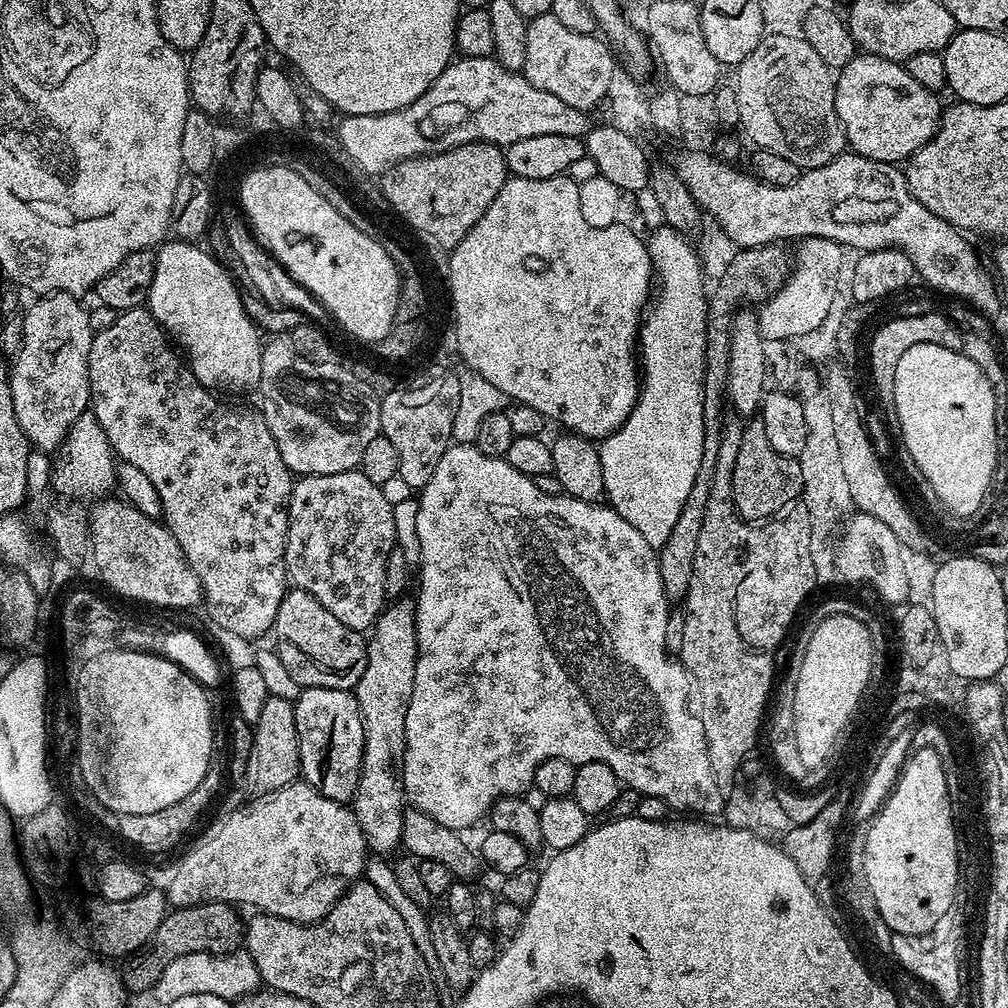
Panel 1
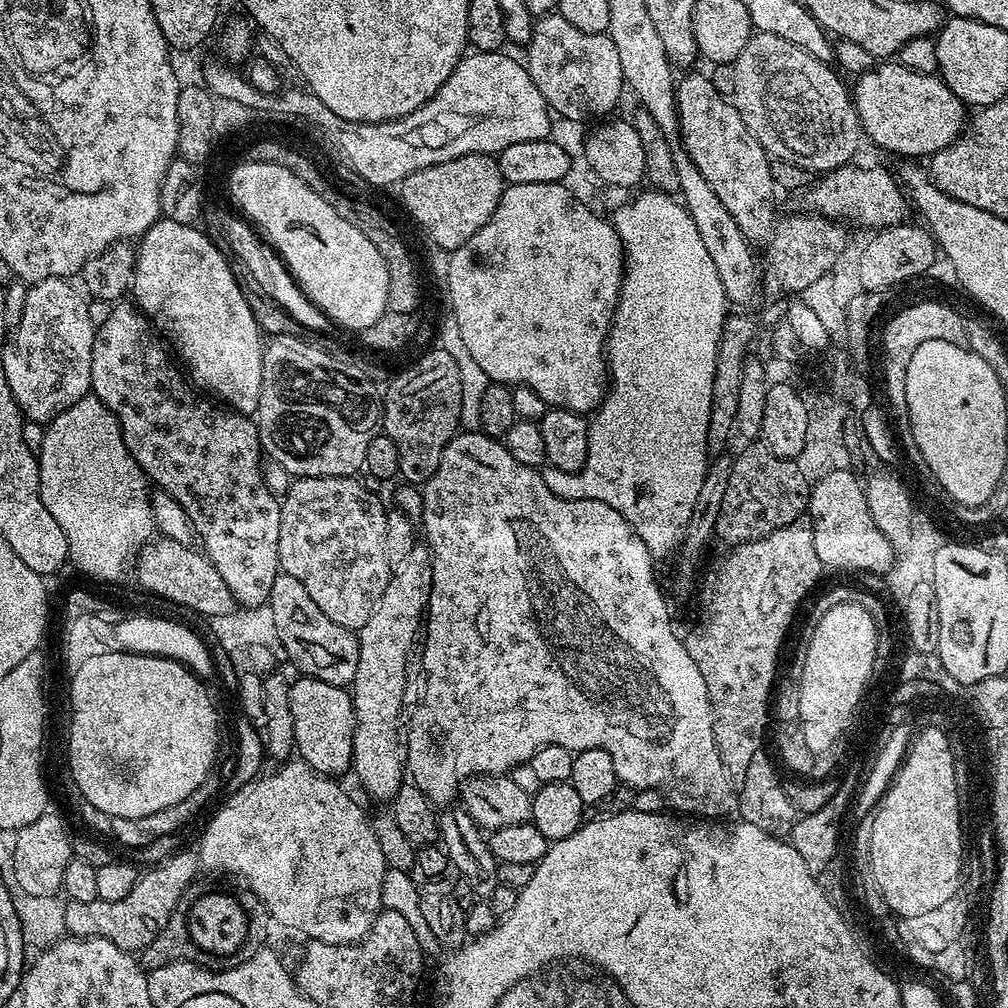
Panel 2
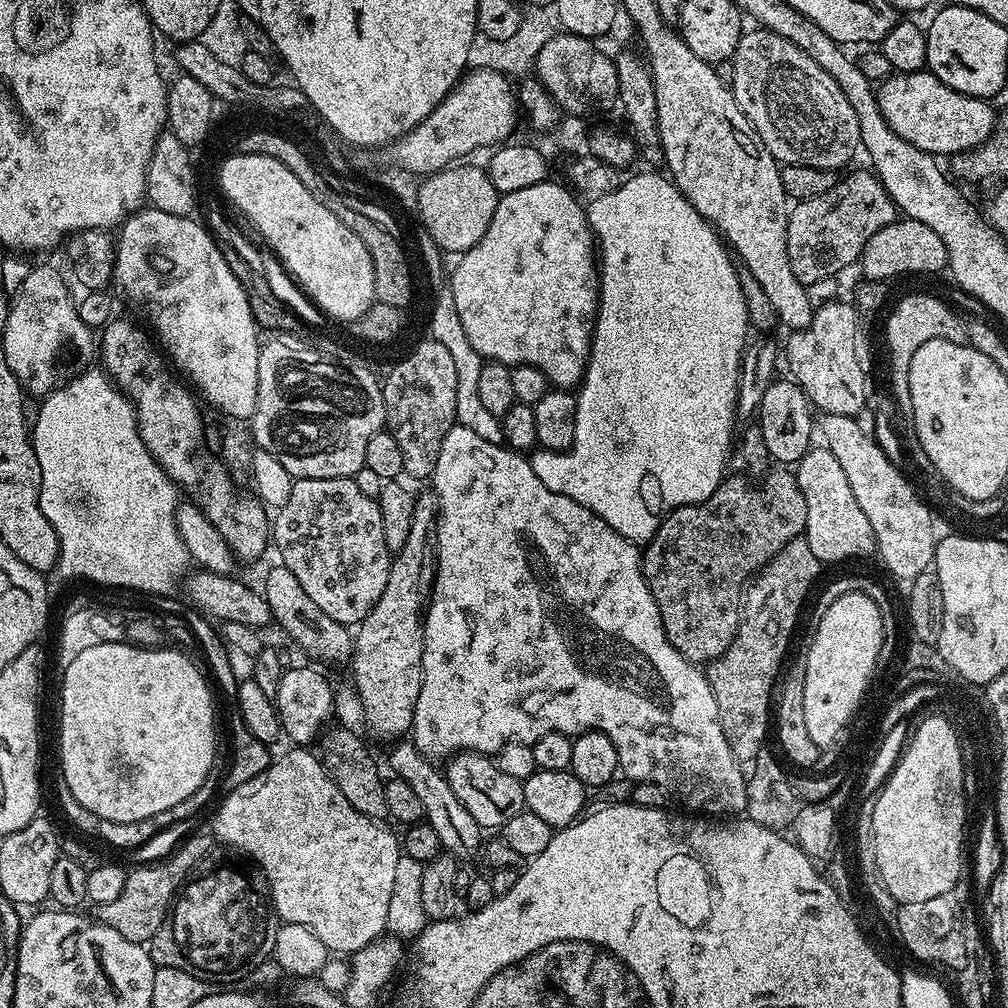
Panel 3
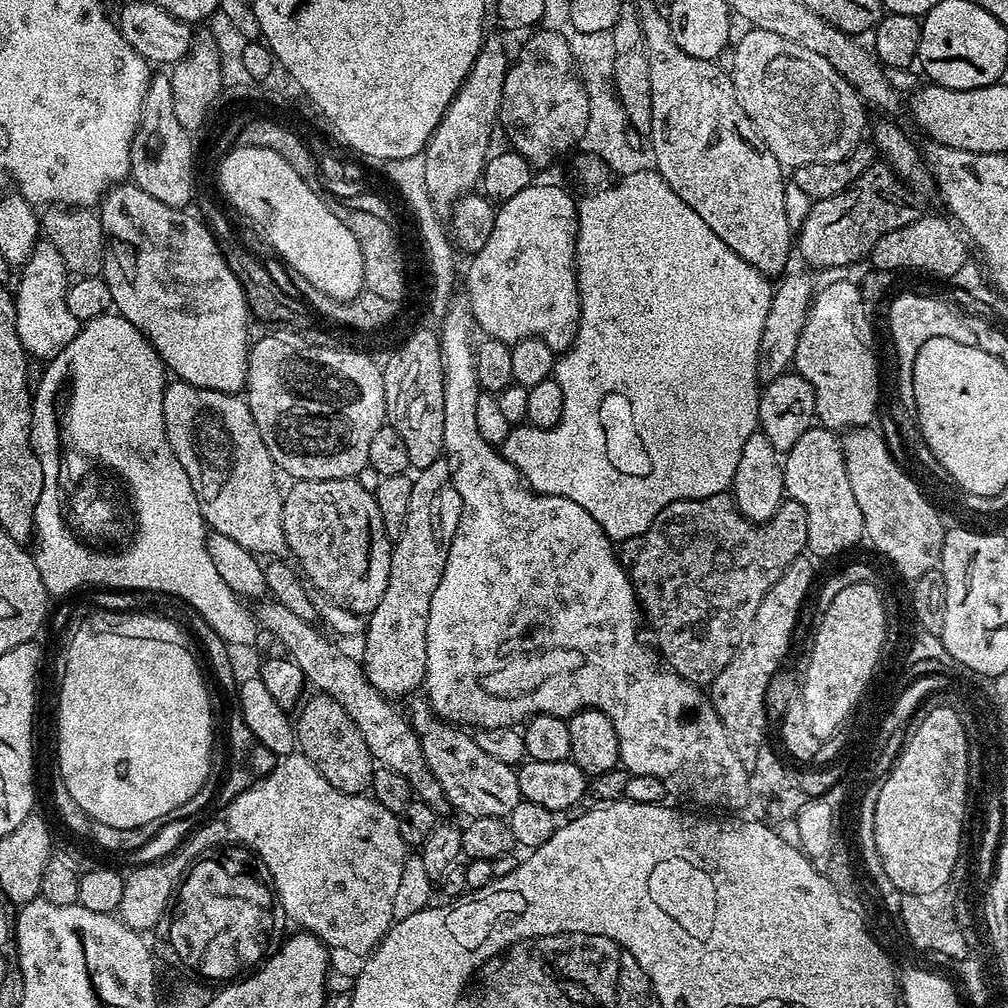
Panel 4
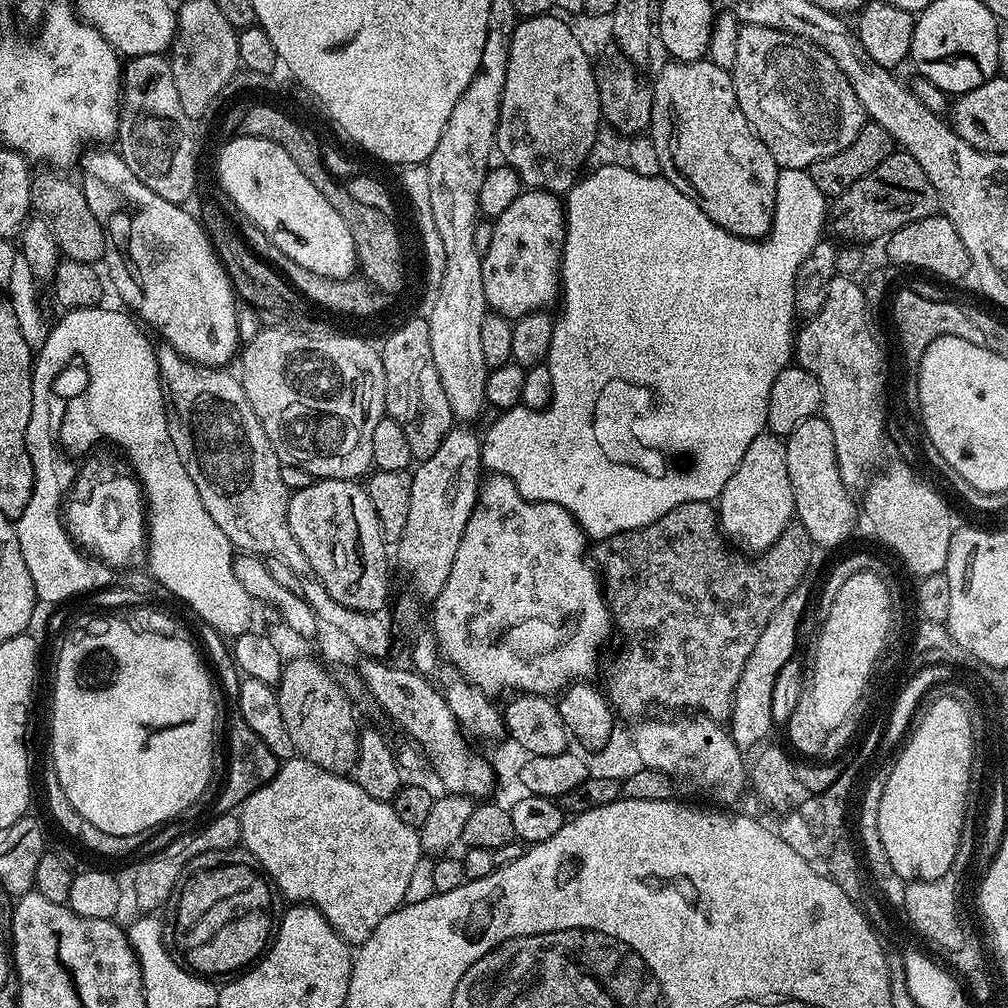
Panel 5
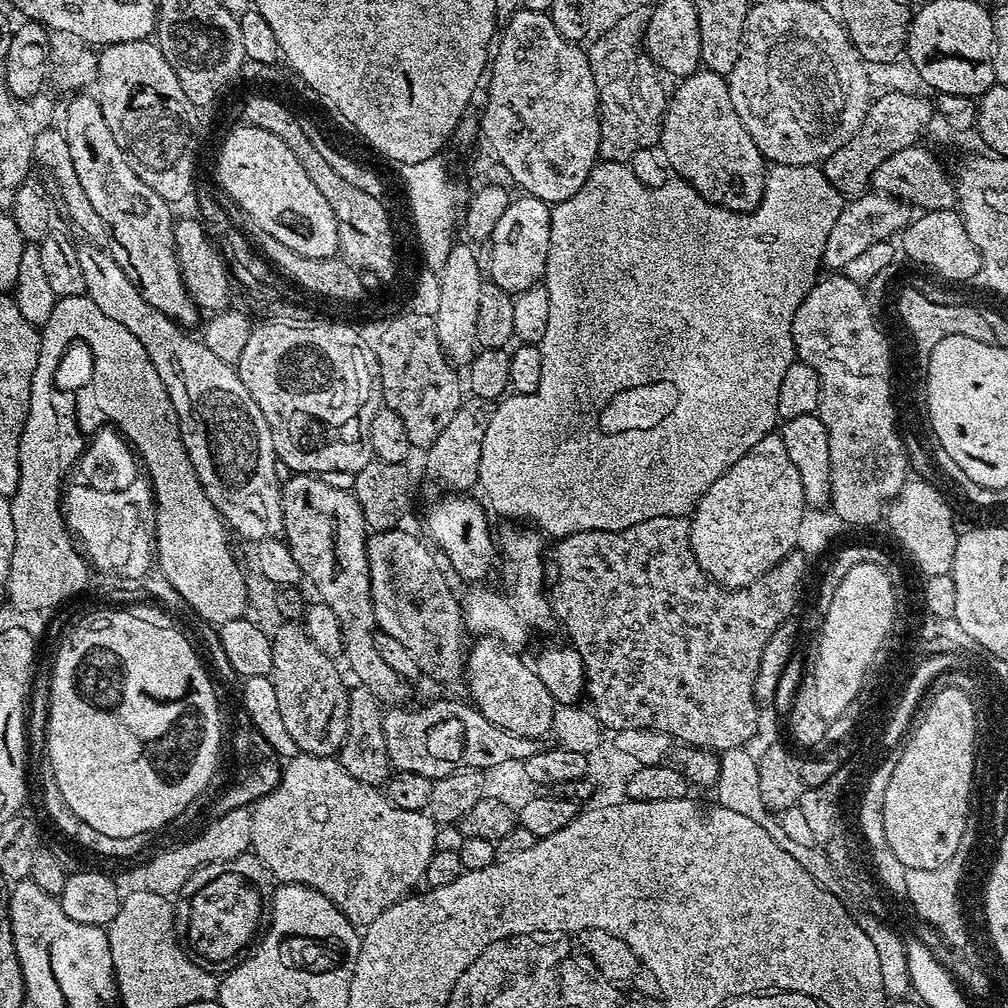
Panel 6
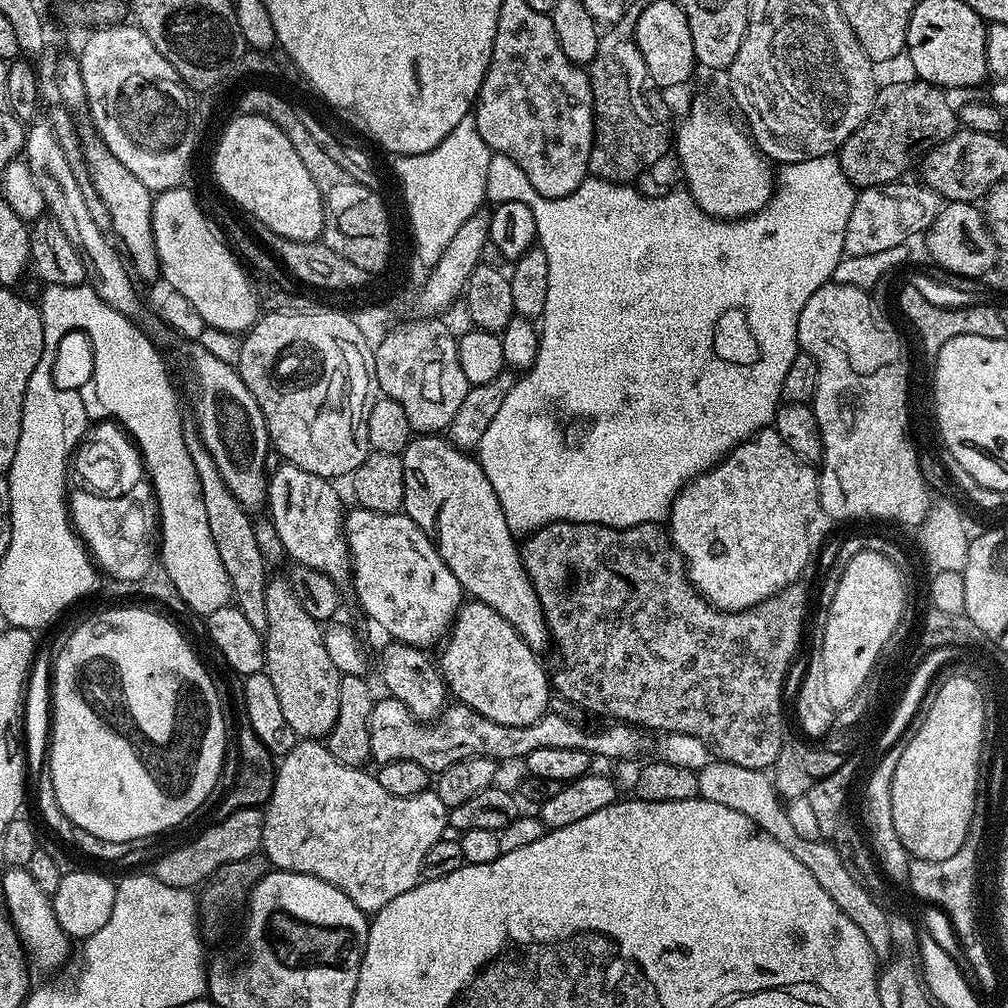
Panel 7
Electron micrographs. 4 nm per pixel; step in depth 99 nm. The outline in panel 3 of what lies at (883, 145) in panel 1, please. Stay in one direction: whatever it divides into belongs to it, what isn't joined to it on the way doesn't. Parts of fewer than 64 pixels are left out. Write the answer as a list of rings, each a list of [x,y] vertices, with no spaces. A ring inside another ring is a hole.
[[[927,70],[889,76],[879,85],[878,103],[894,134],[937,158],[951,158],[985,144],[992,137],[998,119],[997,109],[992,109],[987,99],[962,94]]]

